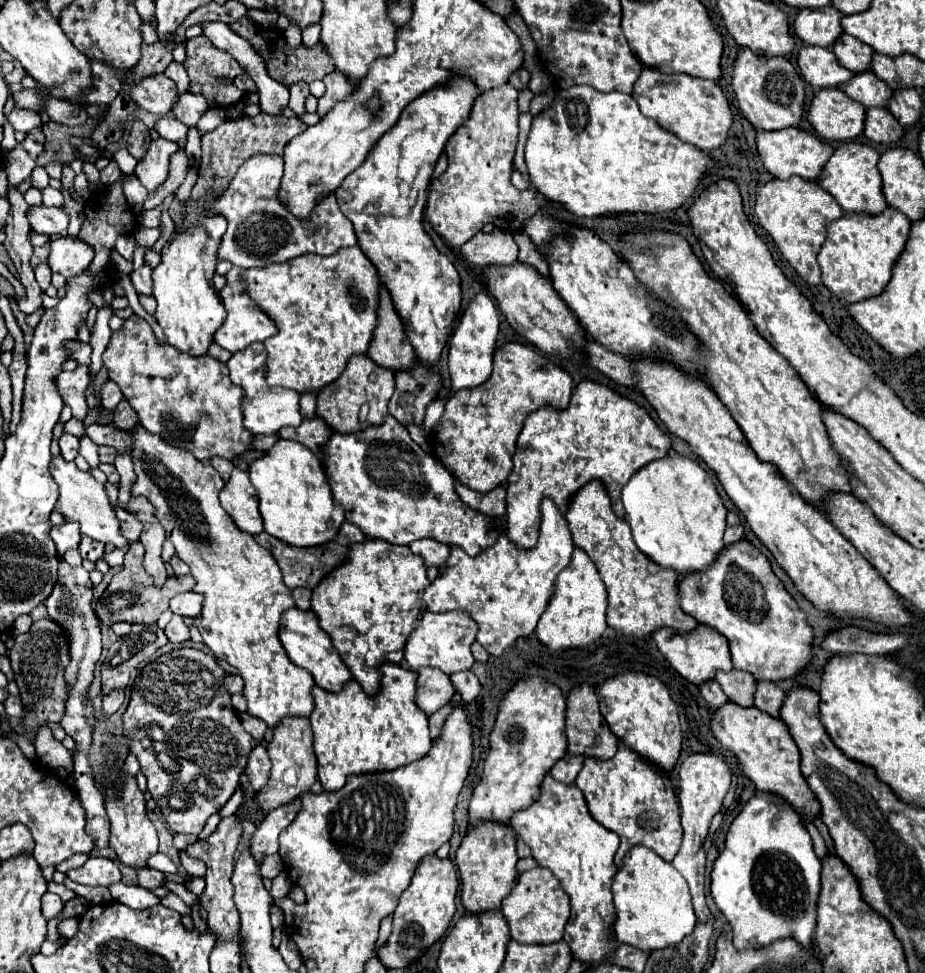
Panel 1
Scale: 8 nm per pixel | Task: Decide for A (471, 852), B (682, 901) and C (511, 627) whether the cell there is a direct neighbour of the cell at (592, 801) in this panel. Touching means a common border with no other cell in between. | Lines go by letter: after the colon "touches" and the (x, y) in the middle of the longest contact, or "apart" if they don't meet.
A: apart
B: touches (648, 849)
C: apart

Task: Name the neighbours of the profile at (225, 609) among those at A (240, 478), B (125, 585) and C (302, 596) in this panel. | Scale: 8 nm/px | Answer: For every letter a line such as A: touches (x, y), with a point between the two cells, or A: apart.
A: touches (230, 515)
B: touches (193, 580)
C: touches (293, 599)

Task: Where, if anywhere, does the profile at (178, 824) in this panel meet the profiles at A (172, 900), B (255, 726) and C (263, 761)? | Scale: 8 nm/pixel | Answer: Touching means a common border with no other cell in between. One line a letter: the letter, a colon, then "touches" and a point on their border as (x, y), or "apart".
A: apart
B: touches (245, 729)
C: touches (247, 760)

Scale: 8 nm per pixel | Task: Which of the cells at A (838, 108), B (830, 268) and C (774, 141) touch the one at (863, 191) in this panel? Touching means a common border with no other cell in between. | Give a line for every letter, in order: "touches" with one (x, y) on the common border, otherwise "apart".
A: touches (845, 141)
B: touches (865, 214)
C: touches (826, 162)

